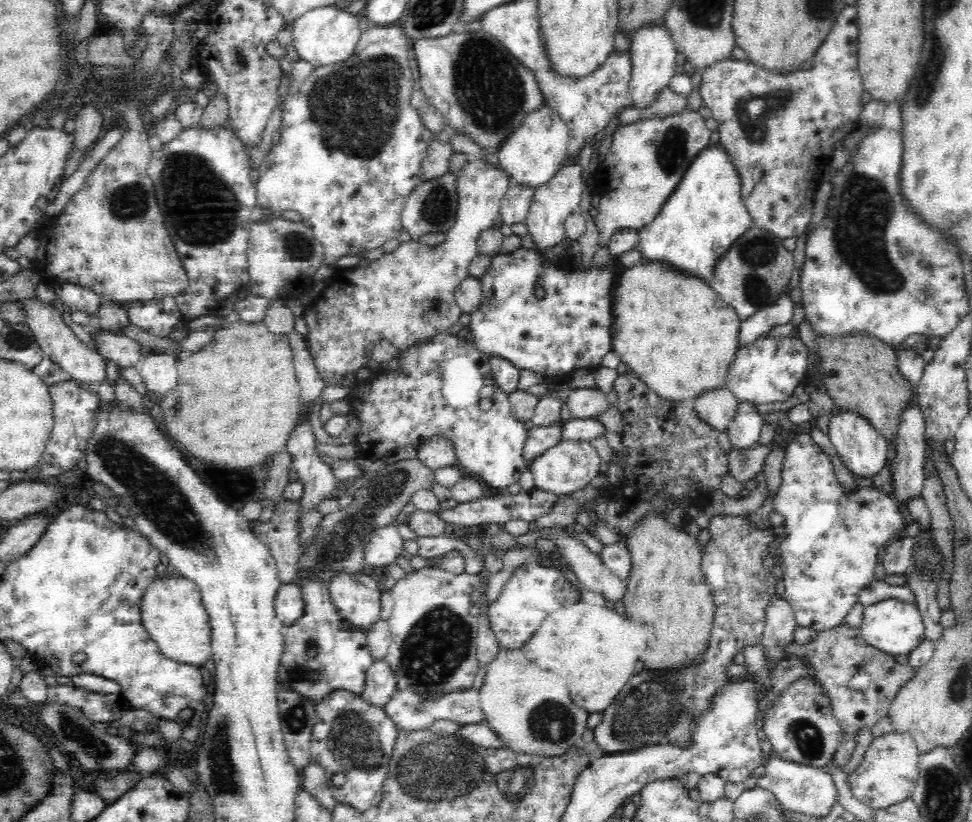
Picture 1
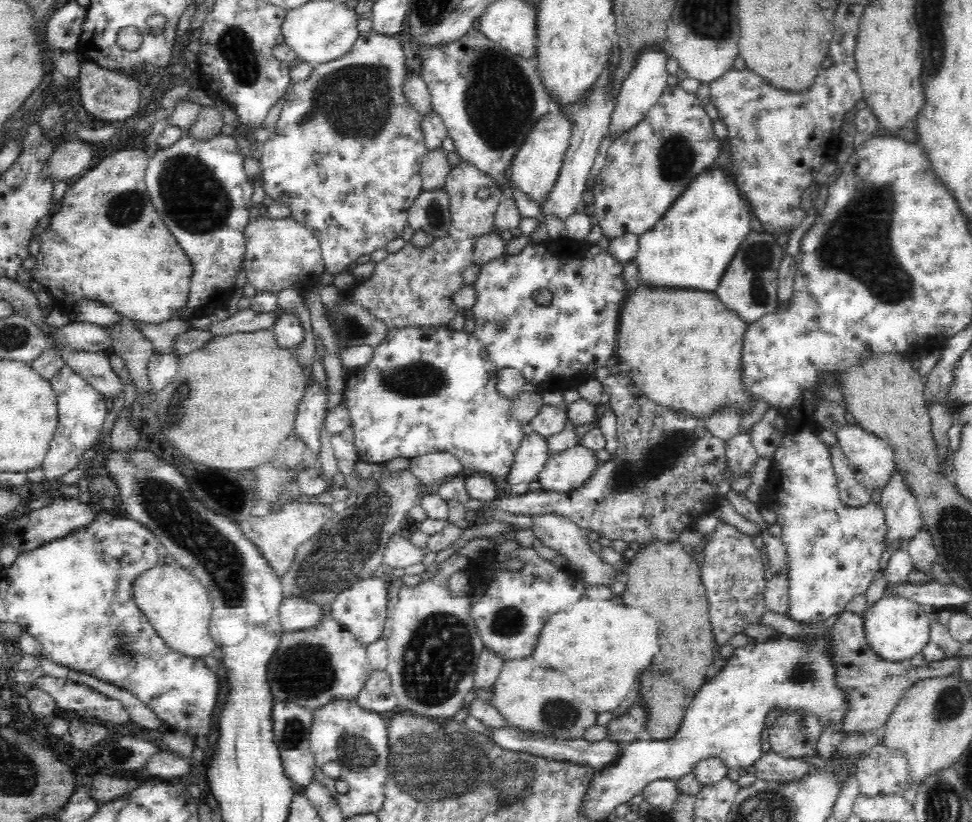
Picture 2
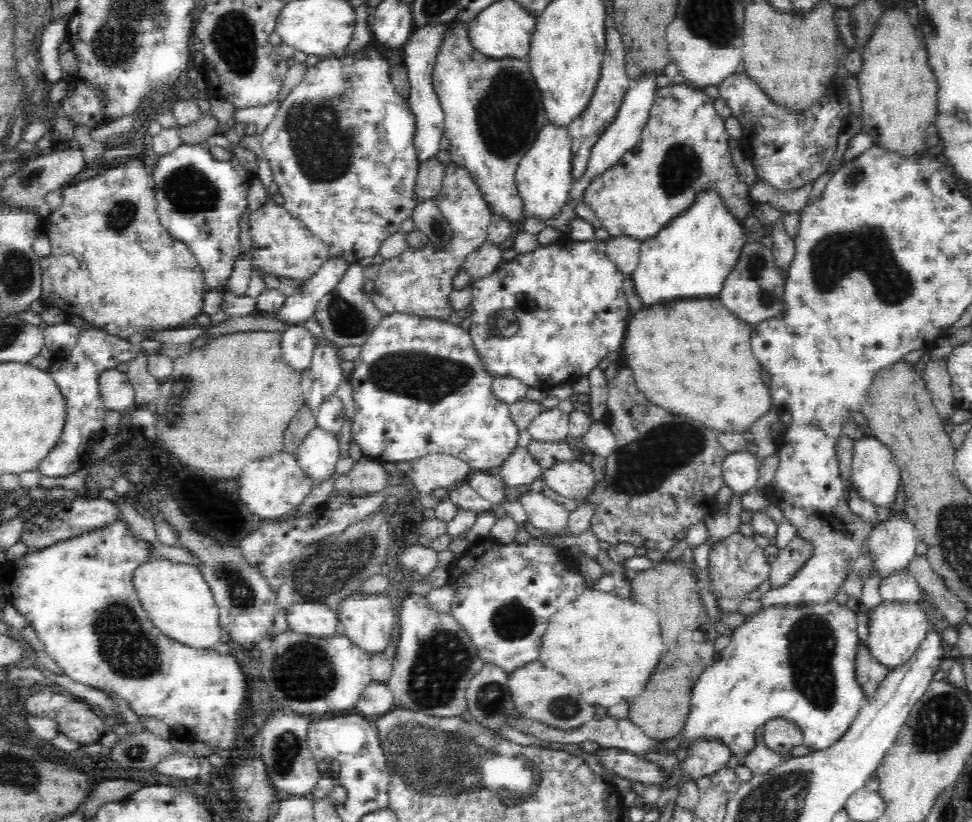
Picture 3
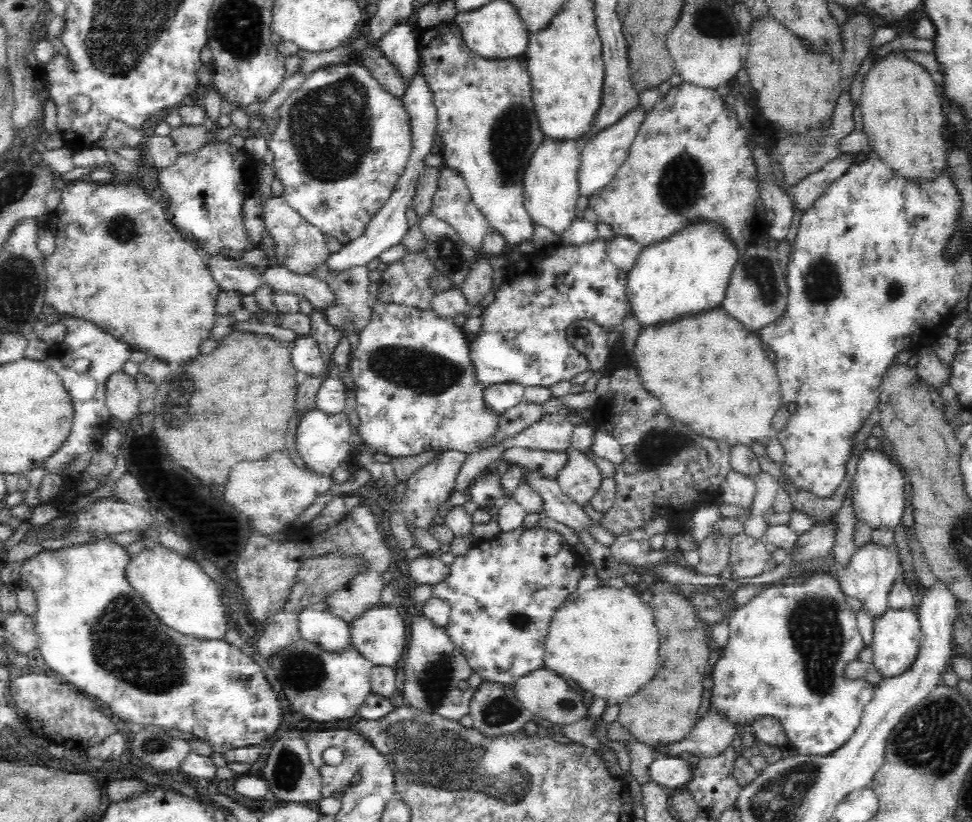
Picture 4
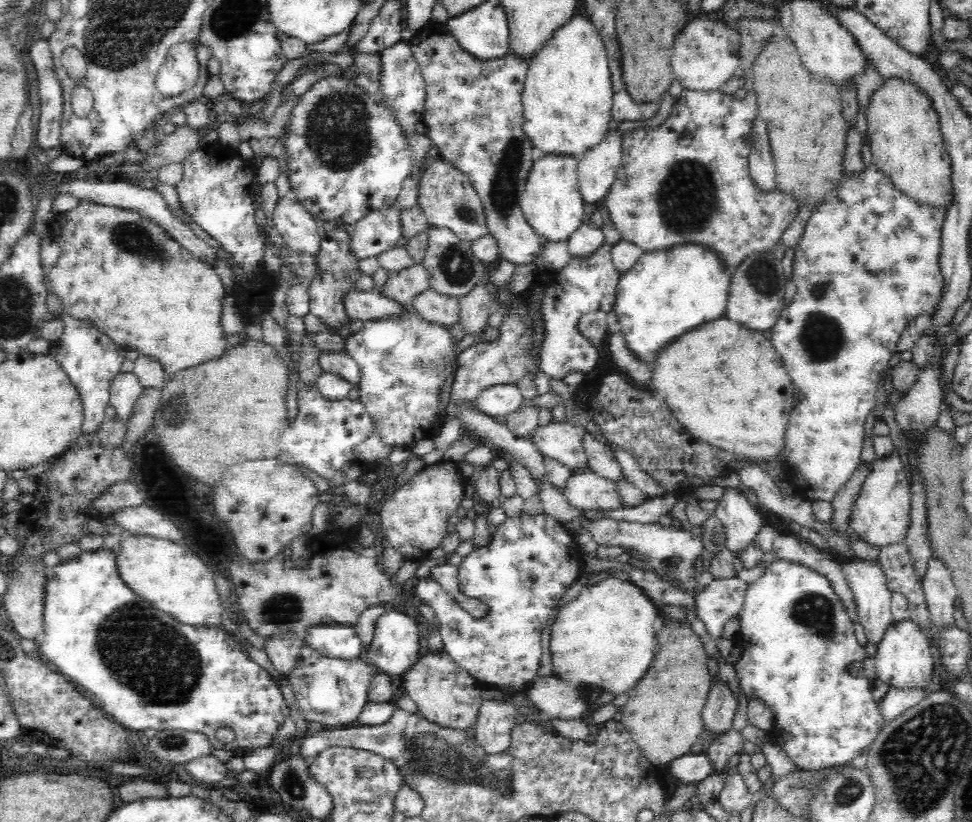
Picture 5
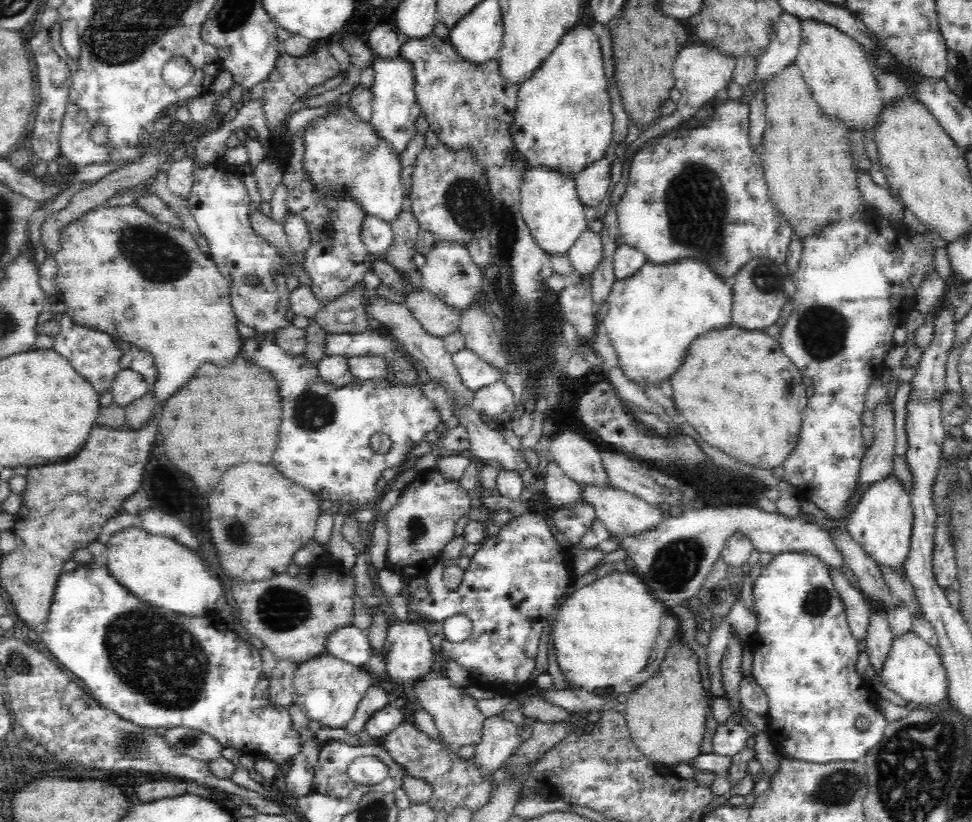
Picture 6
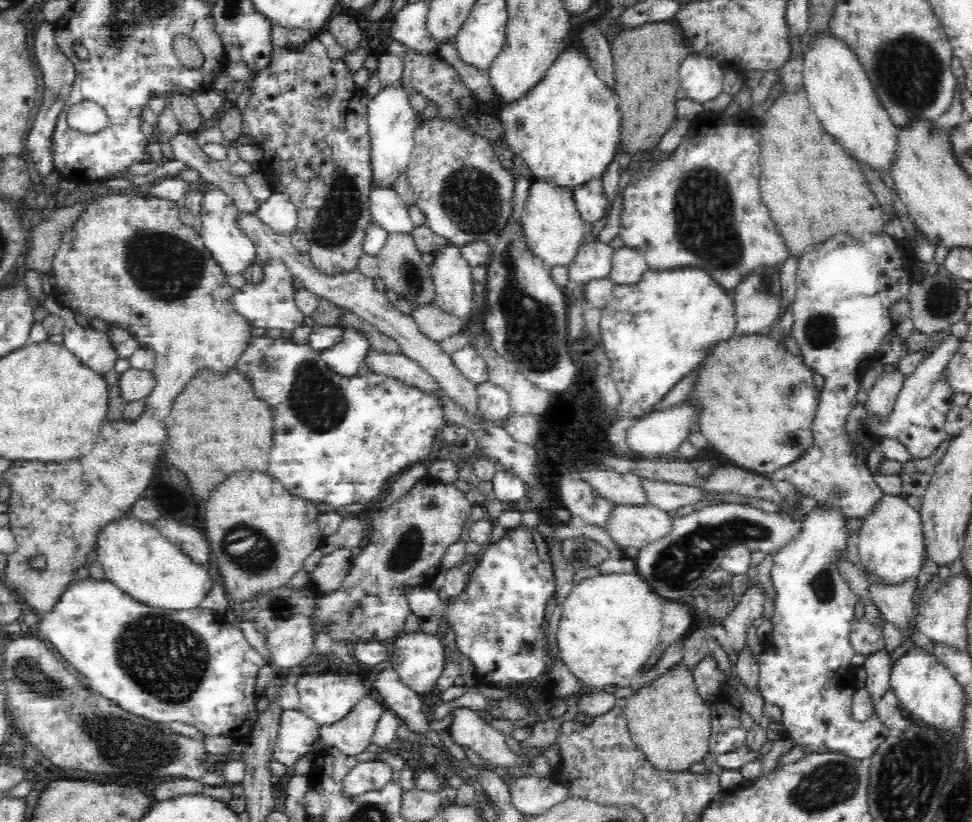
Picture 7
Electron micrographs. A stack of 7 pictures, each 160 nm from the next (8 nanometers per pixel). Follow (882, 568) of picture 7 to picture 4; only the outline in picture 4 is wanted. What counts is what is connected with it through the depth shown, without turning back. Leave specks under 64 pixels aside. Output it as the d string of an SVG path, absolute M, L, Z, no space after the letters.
M866 449L857 463L857 473L850 486L855 515L871 530L898 532L906 508L904 496L909 493L908 477L900 471L888 450Z

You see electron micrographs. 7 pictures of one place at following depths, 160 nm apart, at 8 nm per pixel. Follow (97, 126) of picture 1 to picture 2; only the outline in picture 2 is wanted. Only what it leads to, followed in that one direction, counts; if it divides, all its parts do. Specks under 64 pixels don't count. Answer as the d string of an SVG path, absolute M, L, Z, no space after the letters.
M70 142L60 145L43 164L39 172L41 180L50 182L71 182L85 174L92 166L92 154L88 144Z

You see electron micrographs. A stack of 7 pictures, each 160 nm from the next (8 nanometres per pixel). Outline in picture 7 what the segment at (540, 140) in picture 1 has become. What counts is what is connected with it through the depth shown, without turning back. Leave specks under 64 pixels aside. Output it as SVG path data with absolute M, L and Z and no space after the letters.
M531 182L519 223L529 252L549 268L568 267L574 261L586 233L573 199L573 191L557 188L547 182Z

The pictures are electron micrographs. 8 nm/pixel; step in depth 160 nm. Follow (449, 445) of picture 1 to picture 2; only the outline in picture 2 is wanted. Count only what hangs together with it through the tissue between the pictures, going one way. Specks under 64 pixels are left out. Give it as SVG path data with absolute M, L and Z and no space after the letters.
M434 452L410 459L410 473L422 485L432 486L434 482L448 481L464 473L463 465L449 452Z

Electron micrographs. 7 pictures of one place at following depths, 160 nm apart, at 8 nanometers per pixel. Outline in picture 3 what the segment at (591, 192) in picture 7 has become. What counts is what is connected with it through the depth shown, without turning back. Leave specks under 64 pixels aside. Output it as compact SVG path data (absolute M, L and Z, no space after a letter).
M646 74L644 78L638 80L638 84L631 86L622 100L620 109L616 114L614 122L606 128L606 131L598 137L594 146L590 149L588 162L586 163L583 173L573 182L570 188L570 196L568 196L568 203L575 203L578 200L582 201L584 192L589 184L592 184L598 176L608 172L612 166L618 164L622 160L622 156L626 152L632 150L637 146L638 140L646 124L649 120L649 108L654 102L654 93L656 92L656 76L653 74Z

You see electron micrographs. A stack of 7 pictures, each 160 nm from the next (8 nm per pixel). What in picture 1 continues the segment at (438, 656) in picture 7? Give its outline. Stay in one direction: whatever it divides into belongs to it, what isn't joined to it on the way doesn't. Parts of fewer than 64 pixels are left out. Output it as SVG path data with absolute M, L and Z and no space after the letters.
M364 573L332 574L329 585L329 595L338 615L364 631L380 617L380 594L376 580Z

